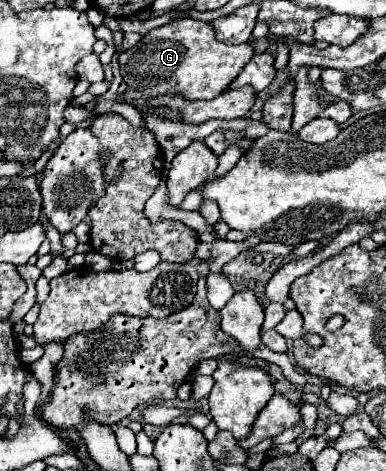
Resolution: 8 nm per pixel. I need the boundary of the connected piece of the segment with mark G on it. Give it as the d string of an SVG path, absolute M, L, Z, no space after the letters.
M183 18L147 32L135 48L123 52L119 58L119 72L129 88L149 98L173 94L185 96L187 100L207 100L219 96L227 86L241 88L245 84L251 84L255 92L265 90L275 78L275 58L269 52L255 54L253 58L251 56L251 44L223 44L215 38L211 24Z

